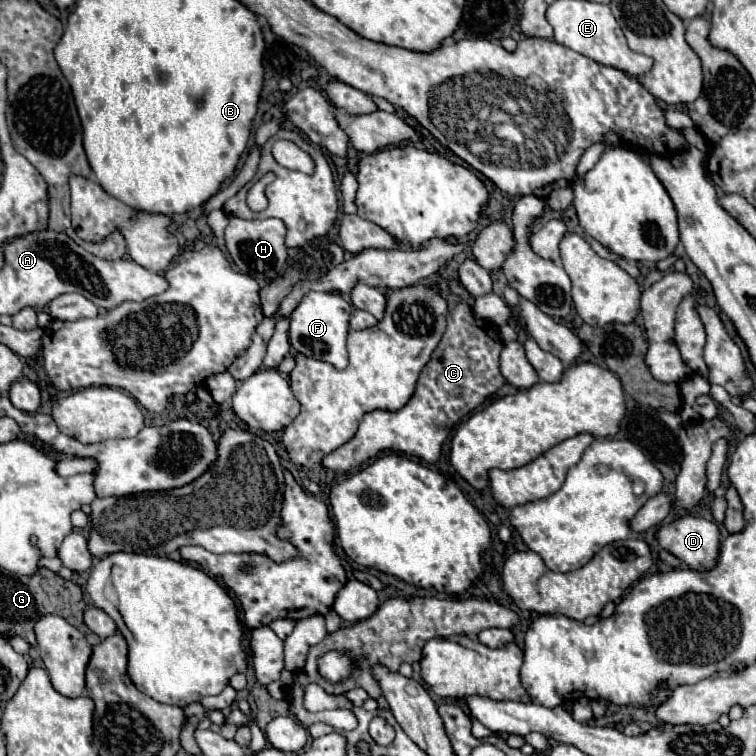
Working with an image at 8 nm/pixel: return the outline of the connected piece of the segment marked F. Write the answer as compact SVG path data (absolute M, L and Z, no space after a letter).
M310 290L308 294L304 294L304 298L290 314L290 330L288 330L290 346L298 354L328 362L338 370L346 368L348 366L346 334L348 334L350 314L352 314L352 306L340 294Z

